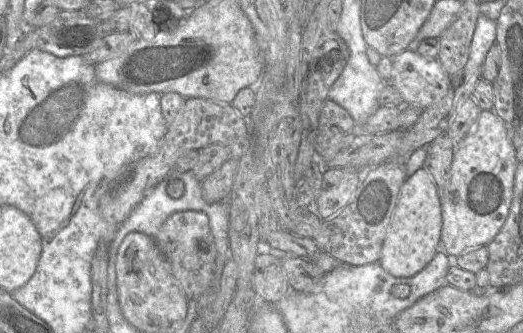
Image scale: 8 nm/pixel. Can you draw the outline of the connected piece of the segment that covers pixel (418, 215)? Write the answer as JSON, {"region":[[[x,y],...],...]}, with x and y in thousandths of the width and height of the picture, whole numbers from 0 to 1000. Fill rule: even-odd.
{"region":[[[799,508],[778,532],[734,718],[725,790],[753,832],[786,832],[809,811],[843,745],[845,628],[837,565],[820,517]]]}

